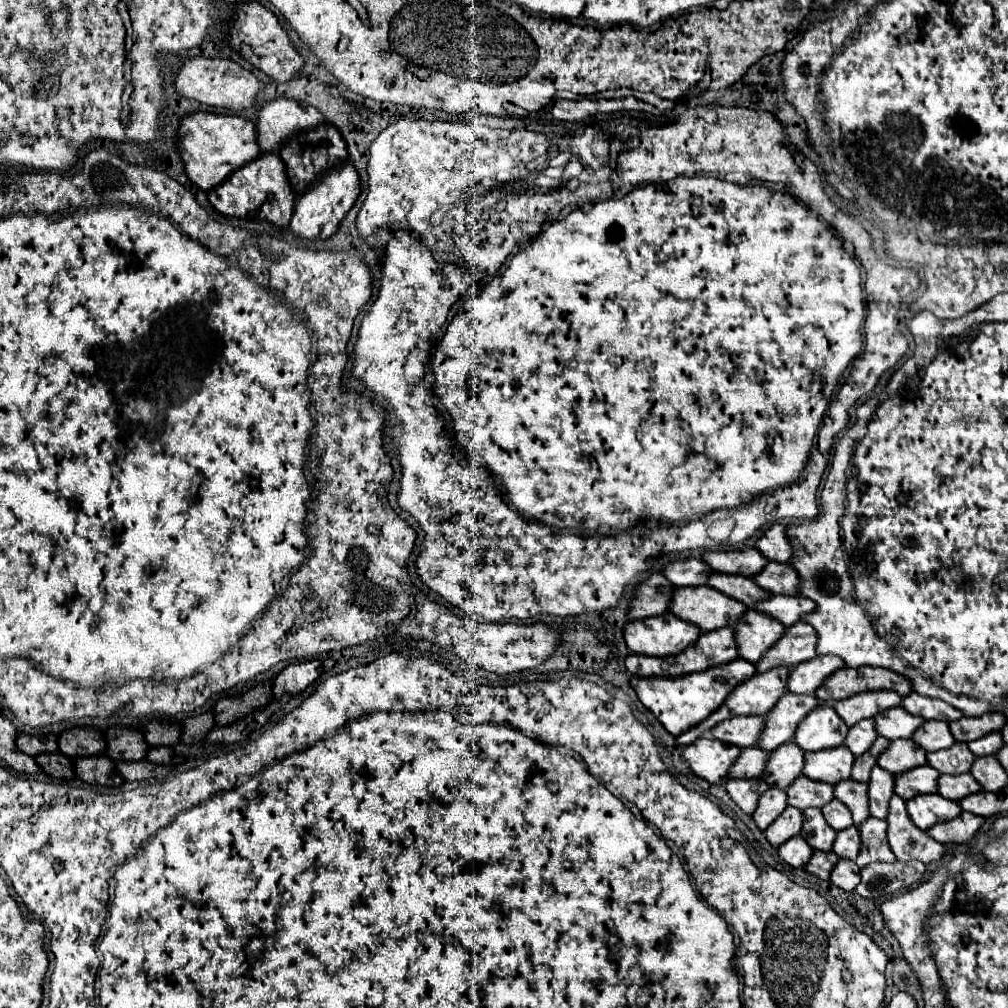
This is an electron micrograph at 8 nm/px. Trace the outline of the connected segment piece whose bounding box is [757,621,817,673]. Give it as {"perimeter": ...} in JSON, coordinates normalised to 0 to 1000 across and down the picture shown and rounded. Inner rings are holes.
{"perimeter":[[[793,616],[783,622],[779,630],[767,640],[767,644],[751,656],[751,666],[759,668],[769,662],[789,662],[797,656],[807,654],[811,650],[809,642],[811,626],[803,618]]]}

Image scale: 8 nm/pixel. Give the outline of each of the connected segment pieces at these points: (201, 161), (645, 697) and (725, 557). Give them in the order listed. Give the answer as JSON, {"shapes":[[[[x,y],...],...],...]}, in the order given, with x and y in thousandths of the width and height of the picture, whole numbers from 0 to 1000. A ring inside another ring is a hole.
{"shapes":[[[[191,112],[182,116],[178,126],[178,142],[184,160],[184,170],[191,182],[207,189],[221,182],[235,166],[241,166],[259,154],[255,142],[255,126],[251,120],[233,114]]],[[[729,654],[727,658],[695,666],[695,668],[684,668],[680,672],[670,672],[670,674],[626,674],[626,682],[630,684],[634,695],[648,705],[648,709],[660,719],[660,723],[666,729],[676,729],[689,721],[691,717],[699,715],[705,707],[709,707],[717,695],[725,689],[725,686],[749,670],[749,660],[739,654]]],[[[741,543],[737,547],[705,547],[697,549],[695,553],[699,559],[707,563],[707,566],[713,568],[727,568],[737,572],[749,572],[761,559],[759,551],[747,543]]]]}

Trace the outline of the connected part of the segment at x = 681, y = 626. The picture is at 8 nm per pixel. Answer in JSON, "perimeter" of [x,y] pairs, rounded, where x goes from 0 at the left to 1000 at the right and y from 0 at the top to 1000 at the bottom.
{"perimeter":[[[668,608],[624,616],[620,622],[620,638],[628,648],[662,652],[680,646],[695,630],[688,618],[672,614]]]}

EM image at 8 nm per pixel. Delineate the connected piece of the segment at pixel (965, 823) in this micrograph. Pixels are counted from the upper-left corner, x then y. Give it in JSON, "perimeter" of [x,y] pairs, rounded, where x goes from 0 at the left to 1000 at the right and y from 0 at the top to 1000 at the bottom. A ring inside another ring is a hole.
{"perimeter":[[[955,805],[955,809],[951,809],[949,813],[926,818],[920,826],[932,836],[959,836],[967,830],[975,816],[977,816],[975,811]]]}

